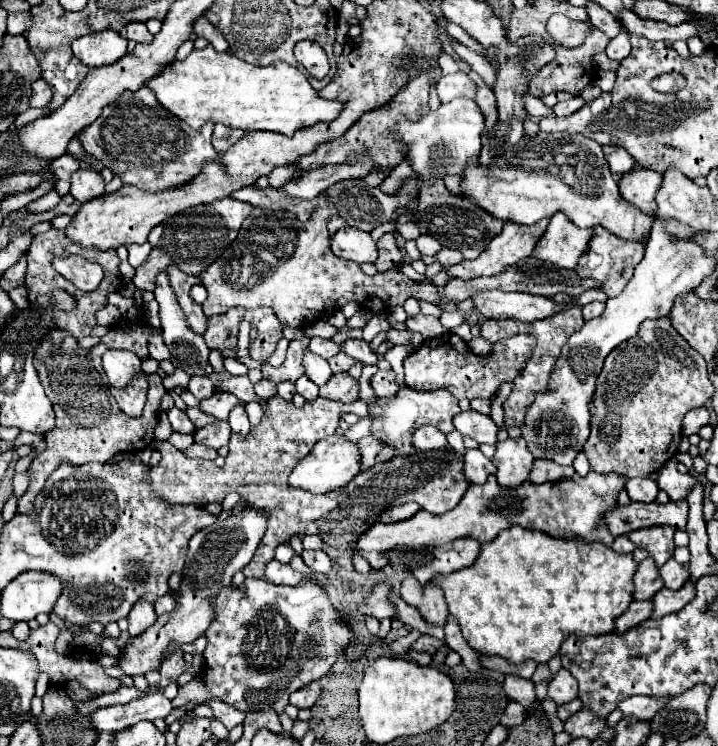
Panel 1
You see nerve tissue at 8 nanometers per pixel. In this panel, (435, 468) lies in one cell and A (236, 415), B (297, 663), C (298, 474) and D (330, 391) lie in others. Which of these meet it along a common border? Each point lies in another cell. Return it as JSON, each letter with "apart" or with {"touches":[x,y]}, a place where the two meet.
{"A":{"touches":[241,434]},"B":{"touches":[258,579]},"C":{"touches":[307,489]},"D":{"touches":[337,401]}}

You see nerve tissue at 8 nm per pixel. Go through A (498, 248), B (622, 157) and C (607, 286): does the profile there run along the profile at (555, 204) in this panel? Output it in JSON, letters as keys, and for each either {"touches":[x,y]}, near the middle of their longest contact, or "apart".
{"A":{"touches":[524,224]},"B":{"touches":[607,162]},"C":{"touches":[616,236]}}

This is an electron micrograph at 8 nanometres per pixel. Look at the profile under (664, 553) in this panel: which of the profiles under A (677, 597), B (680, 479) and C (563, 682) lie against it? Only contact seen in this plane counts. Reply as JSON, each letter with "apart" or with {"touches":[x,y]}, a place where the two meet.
{"A":"apart","B":"apart","C":"apart"}

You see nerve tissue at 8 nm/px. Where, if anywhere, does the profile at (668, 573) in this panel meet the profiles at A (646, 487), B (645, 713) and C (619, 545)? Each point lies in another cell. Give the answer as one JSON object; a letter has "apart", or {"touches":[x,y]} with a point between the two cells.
{"A":"apart","B":"apart","C":"apart"}

